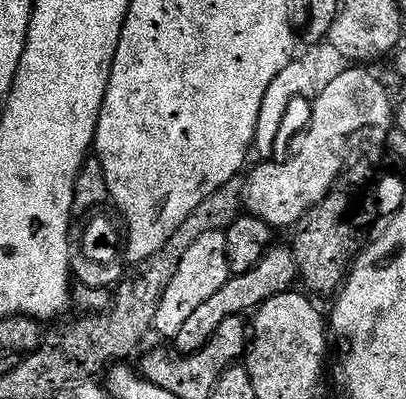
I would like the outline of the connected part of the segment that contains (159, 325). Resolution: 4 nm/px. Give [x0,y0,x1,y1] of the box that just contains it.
[152,233,231,340]

